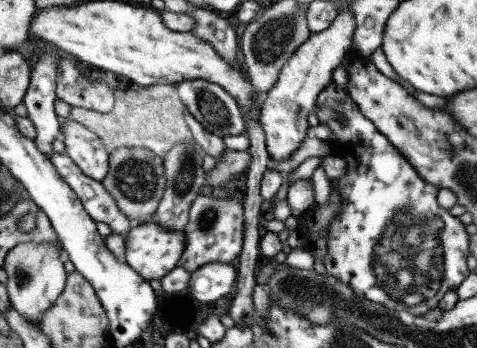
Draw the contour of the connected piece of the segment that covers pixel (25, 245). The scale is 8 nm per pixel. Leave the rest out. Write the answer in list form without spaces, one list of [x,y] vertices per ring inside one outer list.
[[[26,241],[14,245],[6,253],[3,269],[8,275],[6,282],[10,306],[20,316],[30,322],[38,321],[44,311],[54,305],[54,301],[64,291],[67,274],[64,262],[60,259],[60,245],[58,243],[34,243]]]

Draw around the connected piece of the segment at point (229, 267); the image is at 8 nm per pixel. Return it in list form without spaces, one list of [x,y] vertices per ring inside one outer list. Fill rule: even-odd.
[[[214,262],[191,274],[188,290],[192,299],[210,305],[223,296],[231,297],[236,282],[236,263]]]

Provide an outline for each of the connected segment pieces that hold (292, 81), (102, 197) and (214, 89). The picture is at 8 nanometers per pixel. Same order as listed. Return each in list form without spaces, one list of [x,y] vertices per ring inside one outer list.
[[[346,5],[339,7],[336,19],[332,21],[332,24],[326,30],[311,33],[308,40],[296,49],[296,52],[292,54],[287,64],[281,68],[278,80],[268,90],[267,97],[262,100],[259,121],[264,127],[266,151],[275,162],[284,163],[288,161],[308,137],[307,129],[309,125],[307,118],[309,114],[316,112],[316,100],[320,96],[320,92],[323,92],[324,88],[332,82],[332,73],[342,64],[344,58],[353,53],[352,34],[356,30],[355,24],[356,21],[354,21],[352,9],[348,9]]]
[[[65,154],[49,155],[49,160],[57,169],[60,177],[77,194],[89,218],[96,222],[104,222],[118,234],[128,233],[134,223],[130,222],[118,209],[112,193],[100,182],[85,176],[81,169]]]
[[[184,80],[176,91],[185,108],[208,132],[222,139],[243,134],[241,108],[222,86],[208,80]]]

